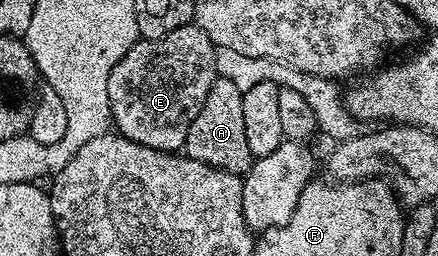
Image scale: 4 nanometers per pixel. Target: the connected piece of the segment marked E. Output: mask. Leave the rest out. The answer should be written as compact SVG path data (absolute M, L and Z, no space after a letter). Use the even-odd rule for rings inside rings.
M195 23L174 29L164 37L137 42L123 52L109 73L111 120L126 139L148 148L179 152L186 144L189 125L218 77L214 43Z

